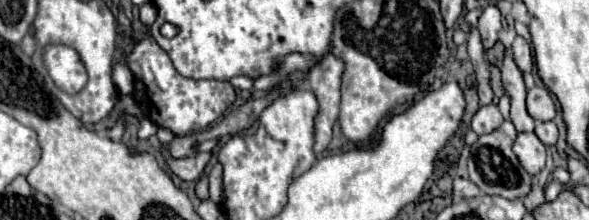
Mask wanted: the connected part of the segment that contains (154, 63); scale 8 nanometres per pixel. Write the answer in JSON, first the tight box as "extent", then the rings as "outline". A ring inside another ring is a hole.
{"extent":[126,39,236,135],"outline":[[[142,39],[126,59],[134,75],[134,99],[144,109],[146,117],[152,119],[158,127],[170,129],[174,135],[186,135],[194,129],[204,129],[214,123],[236,99],[234,87],[228,81],[194,81],[182,77],[168,53],[152,39]]]}

